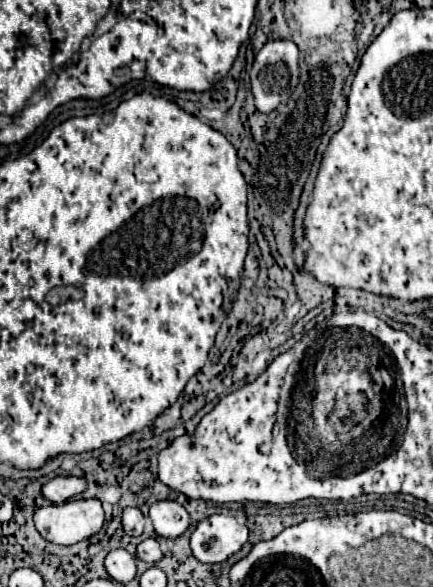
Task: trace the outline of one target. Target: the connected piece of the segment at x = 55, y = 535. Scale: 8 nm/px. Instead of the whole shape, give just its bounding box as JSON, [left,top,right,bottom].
[34,499,104,545]

